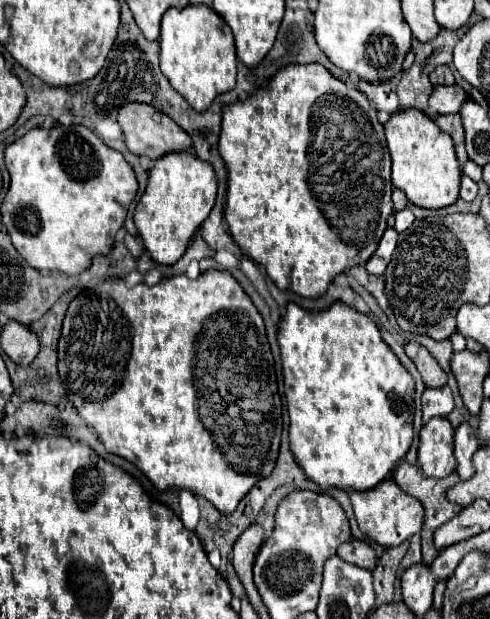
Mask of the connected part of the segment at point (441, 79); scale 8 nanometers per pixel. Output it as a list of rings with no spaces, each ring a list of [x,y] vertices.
[[[439,65],[433,73],[431,73],[431,85],[433,87],[439,87],[439,85],[453,85],[455,83],[455,77],[451,73],[451,69],[447,65]]]

